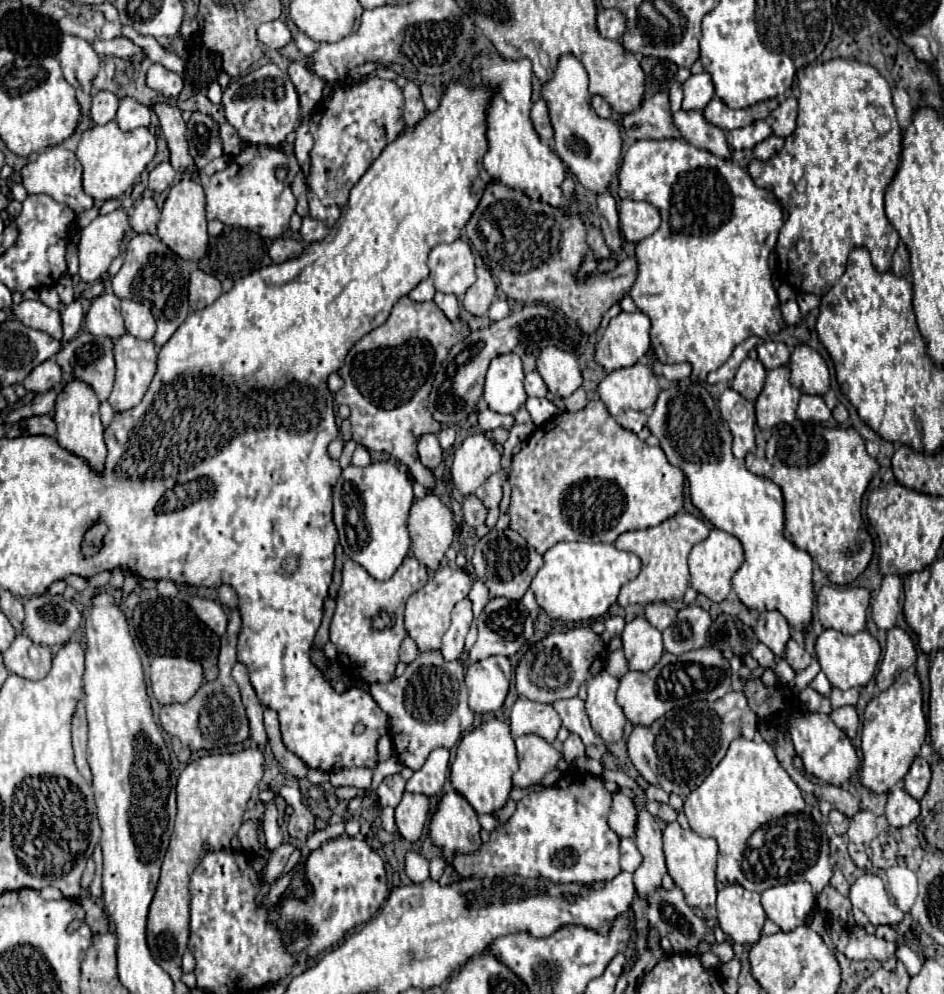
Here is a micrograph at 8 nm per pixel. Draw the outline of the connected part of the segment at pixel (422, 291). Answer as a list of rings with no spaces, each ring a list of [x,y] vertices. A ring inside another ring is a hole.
[[[431,277],[423,279],[423,281],[409,293],[409,297],[411,297],[413,301],[431,301],[433,295],[435,295],[435,287],[433,287]]]

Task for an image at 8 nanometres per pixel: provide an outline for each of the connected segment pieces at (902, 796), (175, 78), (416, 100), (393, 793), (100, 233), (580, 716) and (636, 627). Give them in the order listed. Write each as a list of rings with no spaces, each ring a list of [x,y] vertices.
[[[893,789],[887,799],[885,817],[891,827],[907,827],[919,815],[919,801],[913,799],[905,789]]]
[[[149,65],[147,85],[167,97],[177,97],[183,89],[183,79],[181,79],[181,75],[165,69],[163,65]]]
[[[407,83],[405,89],[403,89],[403,95],[405,95],[405,109],[403,109],[403,119],[407,123],[407,131],[411,131],[425,115],[425,105],[421,101],[421,91],[415,83]]]
[[[401,773],[397,775],[389,775],[381,781],[381,785],[377,787],[377,795],[381,799],[383,807],[397,807],[397,803],[401,801],[401,795],[405,793],[405,779],[401,777]]]
[[[123,209],[95,217],[87,227],[81,229],[77,243],[79,277],[85,283],[101,279],[111,261],[119,255],[119,243],[131,235],[129,215]]]
[[[579,697],[561,699],[561,701],[553,703],[553,709],[559,713],[563,727],[567,727],[571,733],[579,735],[585,745],[595,745],[595,747],[603,745],[603,739],[599,737],[599,733],[595,733],[595,729],[591,729],[591,725],[589,725],[585,705]]]
[[[643,615],[625,625],[621,641],[629,671],[653,669],[653,665],[663,655],[661,633]]]

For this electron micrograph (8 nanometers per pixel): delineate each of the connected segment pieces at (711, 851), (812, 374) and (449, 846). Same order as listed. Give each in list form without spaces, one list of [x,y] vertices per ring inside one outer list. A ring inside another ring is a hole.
[[[669,823],[663,829],[663,853],[667,861],[667,873],[673,877],[675,885],[685,893],[689,907],[709,909],[715,905],[715,863],[717,863],[717,841],[711,837],[701,837],[691,829],[683,829],[679,823]]]
[[[801,343],[793,349],[789,359],[789,381],[801,393],[809,395],[823,395],[829,389],[829,369],[825,359],[811,349],[809,345]]]
[[[455,789],[447,791],[429,823],[429,835],[437,847],[445,851],[445,855],[453,853],[473,853],[481,847],[479,837],[479,821],[475,809],[467,803],[467,799]]]

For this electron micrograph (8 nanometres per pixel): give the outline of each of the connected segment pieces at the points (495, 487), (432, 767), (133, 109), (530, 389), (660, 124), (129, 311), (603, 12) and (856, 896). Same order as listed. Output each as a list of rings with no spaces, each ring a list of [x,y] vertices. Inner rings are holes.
[[[493,473],[477,491],[475,495],[485,503],[487,509],[493,509],[493,507],[499,507],[501,503],[501,497],[503,497],[503,491],[501,491],[501,479],[497,473]]]
[[[435,749],[425,765],[413,773],[413,777],[407,781],[409,793],[423,793],[423,795],[435,795],[441,791],[443,783],[449,775],[449,751],[447,749]]]
[[[121,99],[119,103],[119,111],[117,111],[117,125],[123,131],[131,131],[137,127],[149,127],[149,117],[151,117],[151,109],[137,103],[135,99]]]
[[[531,371],[525,375],[525,391],[529,397],[545,397],[547,395],[547,385],[537,371]]]
[[[667,93],[645,97],[639,109],[623,115],[621,125],[631,139],[679,139],[679,131],[671,123]]]
[[[123,299],[121,313],[125,319],[125,329],[137,339],[153,339],[155,335],[155,319],[151,315],[151,308],[147,304]]]
[[[599,9],[597,31],[605,39],[619,41],[621,35],[625,33],[625,17],[617,9]]]
[[[861,875],[851,885],[849,899],[857,925],[897,925],[903,919],[903,911],[893,905],[879,875]]]

